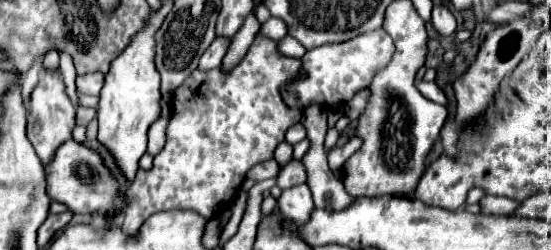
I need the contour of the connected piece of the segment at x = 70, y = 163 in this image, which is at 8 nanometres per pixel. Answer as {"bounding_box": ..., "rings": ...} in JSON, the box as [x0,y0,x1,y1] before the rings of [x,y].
{"bounding_box":[45,141,127,213],"rings":[[[65,141],[53,155],[53,161],[45,165],[45,179],[47,179],[47,195],[53,201],[67,205],[73,213],[115,213],[115,209],[123,209],[127,199],[121,195],[119,183],[109,175],[103,165],[103,159],[87,149],[81,143]]]}

